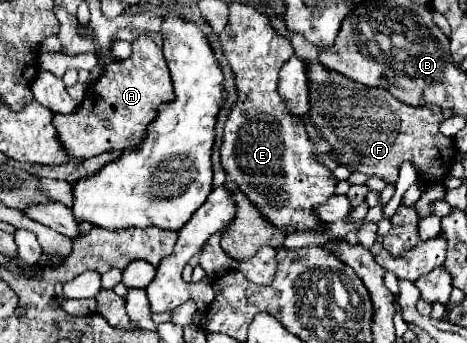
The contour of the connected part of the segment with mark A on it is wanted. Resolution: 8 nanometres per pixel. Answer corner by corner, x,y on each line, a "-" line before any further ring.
139,35
133,41
131,57
107,65
103,77
87,89
87,97
77,111
71,115
55,115
53,125
71,157
91,159
105,151
123,153
125,149
135,149
143,143
147,127
157,117
159,105
171,103
171,99
175,97
163,51
151,37

